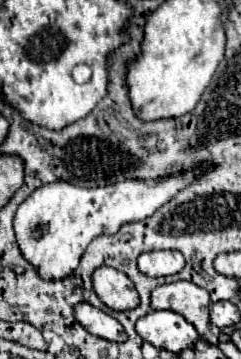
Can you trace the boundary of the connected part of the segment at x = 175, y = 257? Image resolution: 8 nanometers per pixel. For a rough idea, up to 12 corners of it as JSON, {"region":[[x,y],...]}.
{"region":[[178,250],[146,252],[138,268],[146,276],[176,274],[186,266]]}

